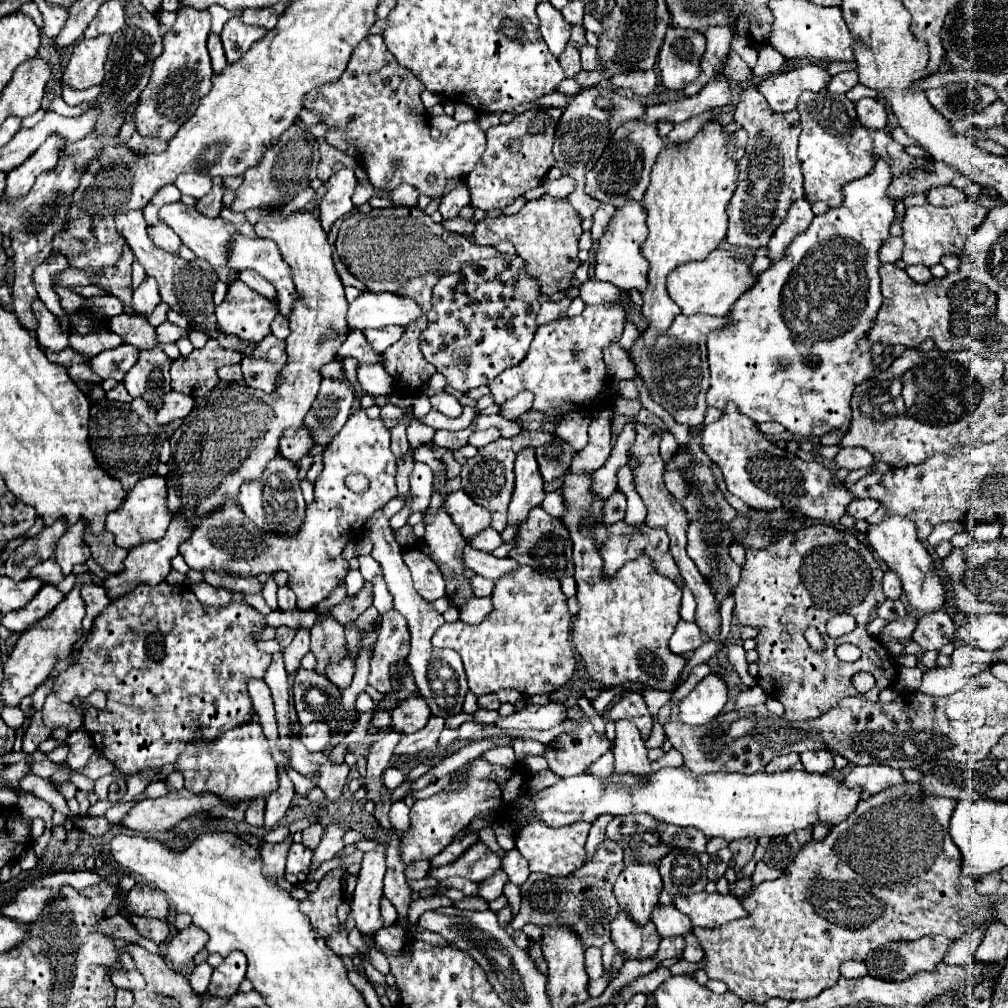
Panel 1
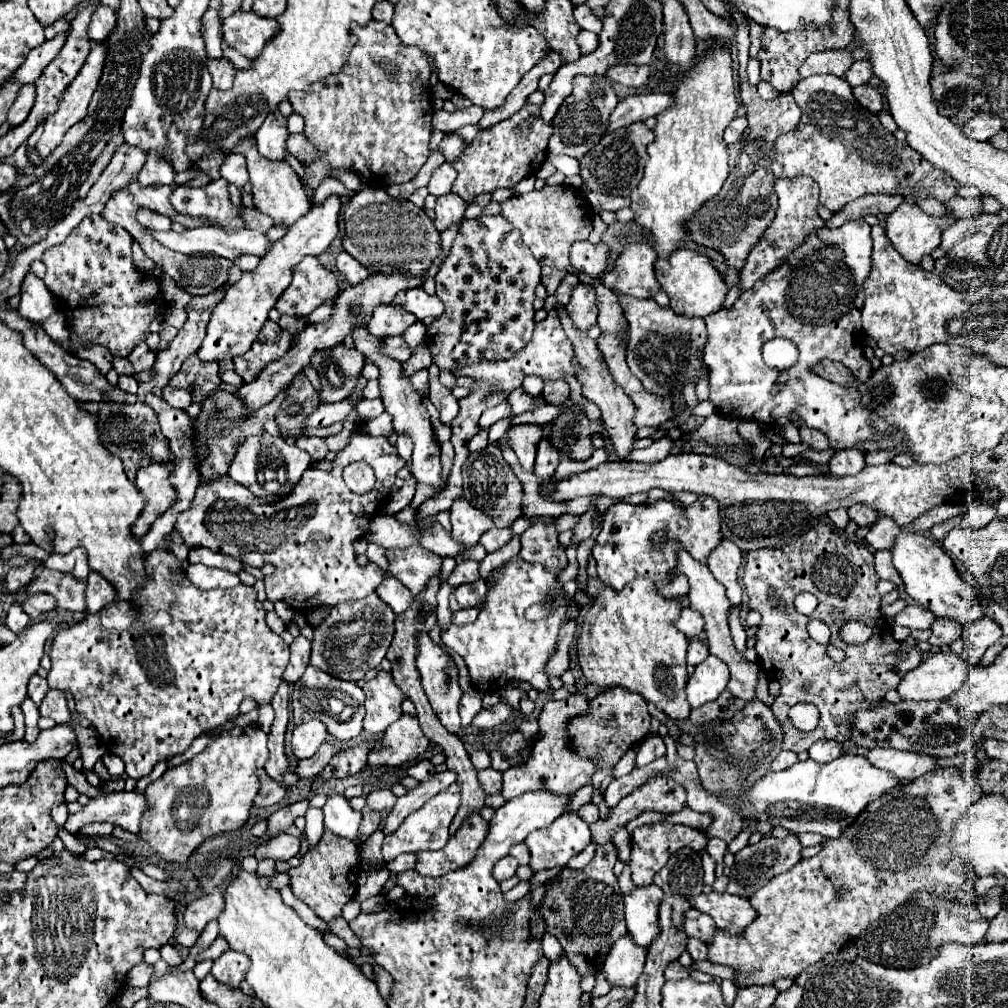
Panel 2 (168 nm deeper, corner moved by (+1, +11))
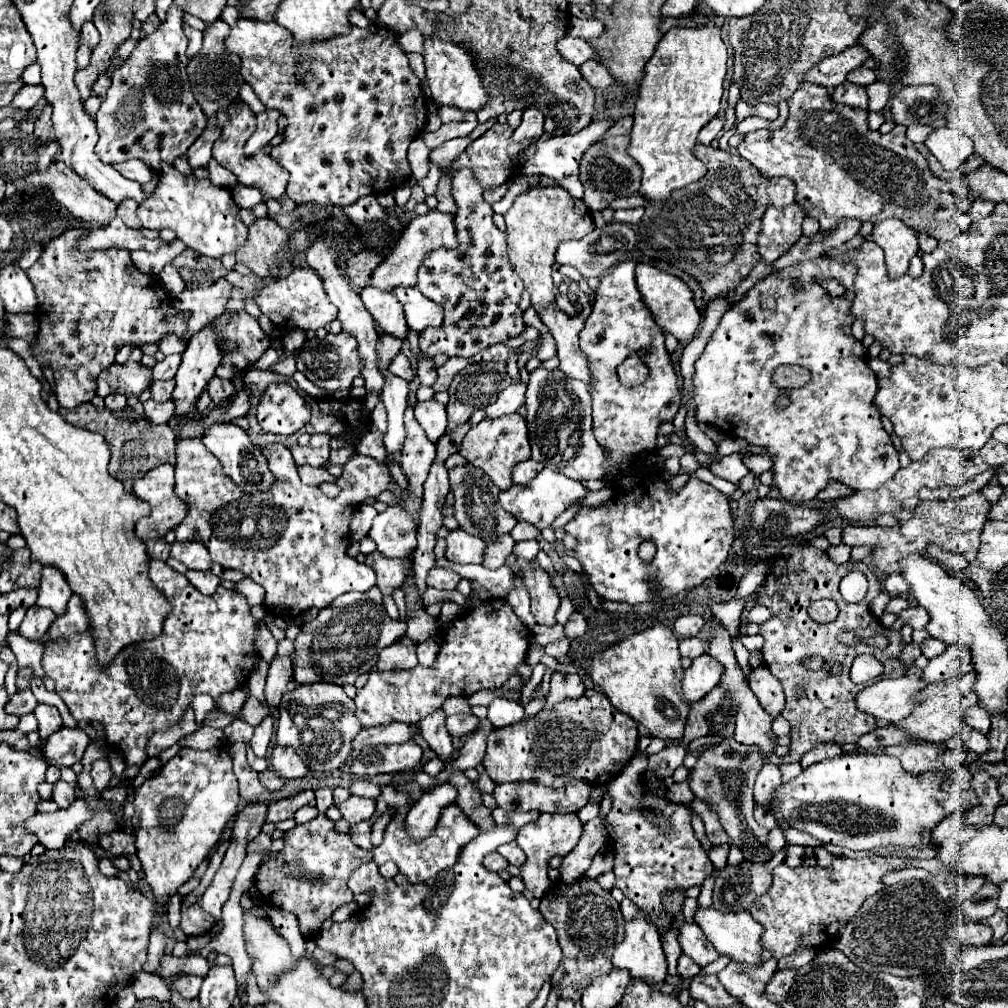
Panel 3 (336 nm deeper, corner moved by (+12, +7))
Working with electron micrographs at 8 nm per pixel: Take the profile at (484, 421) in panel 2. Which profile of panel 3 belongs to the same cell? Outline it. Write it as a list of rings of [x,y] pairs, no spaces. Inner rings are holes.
[[[522,380],[518,382],[512,382],[500,396],[494,404],[490,404],[486,408],[486,416],[488,418],[498,418],[498,416],[504,416],[504,414],[512,414],[516,412],[520,406],[524,406],[524,394],[526,394],[526,384]],[[510,386],[524,386],[524,392],[518,392]]]

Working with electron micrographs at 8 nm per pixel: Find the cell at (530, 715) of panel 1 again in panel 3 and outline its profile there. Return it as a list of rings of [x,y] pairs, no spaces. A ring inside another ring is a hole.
[[[456,714],[456,716],[446,718],[446,726],[448,726],[450,736],[472,734],[476,730],[476,724],[478,724],[478,718],[474,714]]]

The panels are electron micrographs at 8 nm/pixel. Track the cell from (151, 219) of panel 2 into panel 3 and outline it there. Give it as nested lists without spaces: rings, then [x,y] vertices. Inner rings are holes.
[[[124,200],[124,204],[118,204],[118,208],[116,208],[116,216],[122,218],[122,222],[128,228],[138,228],[140,230],[142,226],[140,226],[140,220],[136,216],[136,208],[138,208],[138,204],[134,200]]]

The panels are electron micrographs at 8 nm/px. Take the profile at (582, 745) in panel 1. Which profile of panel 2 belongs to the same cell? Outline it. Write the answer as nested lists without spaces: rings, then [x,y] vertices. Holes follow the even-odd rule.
[[[571,694],[567,700],[549,700],[539,714],[539,738],[533,746],[531,758],[525,764],[511,766],[507,772],[503,772],[503,798],[511,800],[523,792],[547,788],[559,794],[569,794],[579,790],[589,776],[595,772],[591,760],[587,756],[581,756],[577,748],[573,746],[573,740],[567,732],[567,724],[575,718],[587,712],[587,700],[581,694]]]

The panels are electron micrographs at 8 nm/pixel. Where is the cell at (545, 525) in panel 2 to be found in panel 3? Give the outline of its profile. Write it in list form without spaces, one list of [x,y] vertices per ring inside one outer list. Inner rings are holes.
[[[540,564],[524,568],[524,584],[532,598],[532,614],[536,624],[554,626],[556,624],[556,610],[560,606],[560,596],[550,584],[548,574],[540,568]]]

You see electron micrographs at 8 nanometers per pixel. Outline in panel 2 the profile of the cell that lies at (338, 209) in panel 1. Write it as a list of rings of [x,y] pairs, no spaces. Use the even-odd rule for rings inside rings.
[[[331,194],[321,204],[313,204],[309,214],[299,218],[291,226],[291,230],[279,242],[275,242],[271,252],[259,262],[259,266],[253,272],[245,272],[239,282],[227,288],[225,298],[213,308],[213,316],[207,324],[207,336],[199,348],[201,360],[219,362],[223,358],[235,358],[251,348],[255,336],[269,318],[269,310],[275,306],[283,290],[291,284],[293,264],[301,262],[303,256],[323,254],[337,236],[339,210],[341,210],[341,198],[337,194]]]

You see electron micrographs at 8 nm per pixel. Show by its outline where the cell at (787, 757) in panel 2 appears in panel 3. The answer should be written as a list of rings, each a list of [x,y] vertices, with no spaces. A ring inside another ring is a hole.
[[[764,764],[754,786],[754,802],[760,806],[768,806],[768,800],[772,800],[772,792],[776,792],[780,784],[782,784],[780,768],[776,764]]]

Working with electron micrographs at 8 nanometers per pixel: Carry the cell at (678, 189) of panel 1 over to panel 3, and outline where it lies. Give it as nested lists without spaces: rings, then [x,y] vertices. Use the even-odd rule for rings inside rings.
[[[694,10],[688,16],[696,26],[672,26],[660,40],[654,56],[646,64],[646,76],[634,110],[634,128],[628,154],[642,168],[640,194],[652,200],[664,200],[672,190],[698,182],[706,166],[692,156],[696,136],[704,124],[716,118],[726,76],[728,50],[720,38],[720,28],[710,14]]]

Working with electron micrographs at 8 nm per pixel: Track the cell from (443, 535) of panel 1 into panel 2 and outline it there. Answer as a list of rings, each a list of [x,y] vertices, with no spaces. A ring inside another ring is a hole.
[[[365,326],[355,328],[353,340],[355,340],[357,352],[363,352],[367,360],[375,362],[381,368],[381,376],[379,376],[381,400],[385,404],[385,410],[393,416],[395,432],[397,434],[405,434],[405,436],[409,436],[413,440],[415,448],[413,448],[413,458],[411,458],[411,474],[417,478],[417,482],[423,482],[423,484],[433,484],[435,486],[435,484],[445,482],[445,478],[441,476],[441,448],[439,448],[437,436],[435,436],[435,432],[431,428],[431,420],[429,420],[427,408],[421,404],[419,394],[413,390],[411,382],[401,376],[401,362],[397,362],[393,358],[387,358],[387,356],[381,356],[377,352],[379,338],[371,336]]]

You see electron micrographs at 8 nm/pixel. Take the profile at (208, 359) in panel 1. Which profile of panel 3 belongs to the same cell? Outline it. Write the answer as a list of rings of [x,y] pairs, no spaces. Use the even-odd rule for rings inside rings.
[[[158,380],[150,386],[150,394],[156,402],[166,402],[172,398],[172,390],[174,390],[174,380]]]

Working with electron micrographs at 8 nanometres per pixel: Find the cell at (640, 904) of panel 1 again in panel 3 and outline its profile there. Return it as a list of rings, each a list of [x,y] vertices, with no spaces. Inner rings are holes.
[[[642,912],[632,922],[626,922],[626,936],[616,946],[614,968],[628,970],[632,978],[644,980],[658,988],[666,980],[666,956],[662,952],[658,930],[646,922]]]

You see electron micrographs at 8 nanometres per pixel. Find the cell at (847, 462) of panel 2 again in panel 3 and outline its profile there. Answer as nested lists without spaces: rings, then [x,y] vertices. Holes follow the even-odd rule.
[[[830,482],[824,490],[820,490],[818,492],[818,500],[836,500],[836,498],[840,498],[840,496],[848,496],[852,490],[846,486],[846,484],[840,484],[840,482]]]

